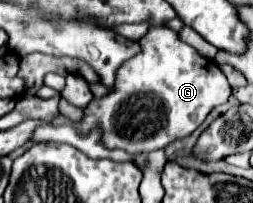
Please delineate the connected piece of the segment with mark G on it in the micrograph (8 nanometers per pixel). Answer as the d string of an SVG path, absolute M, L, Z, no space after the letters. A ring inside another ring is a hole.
M165 25L149 27L137 43L141 51L117 69L111 91L93 99L93 103L85 107L79 123L65 117L53 119L53 123L47 125L71 125L81 135L99 127L103 147L137 155L163 149L169 143L191 135L213 107L229 99L229 83L217 63L201 57L193 47L183 43L173 29Z

